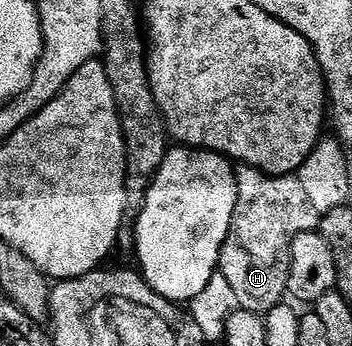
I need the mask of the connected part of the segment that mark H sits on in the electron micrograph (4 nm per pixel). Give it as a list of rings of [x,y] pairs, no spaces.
[[[240,165],[235,179],[237,208],[219,257],[219,270],[237,296],[238,309],[265,316],[288,297],[293,240],[312,233],[321,216],[313,208],[305,188],[301,188],[298,177],[263,174],[252,166]]]

